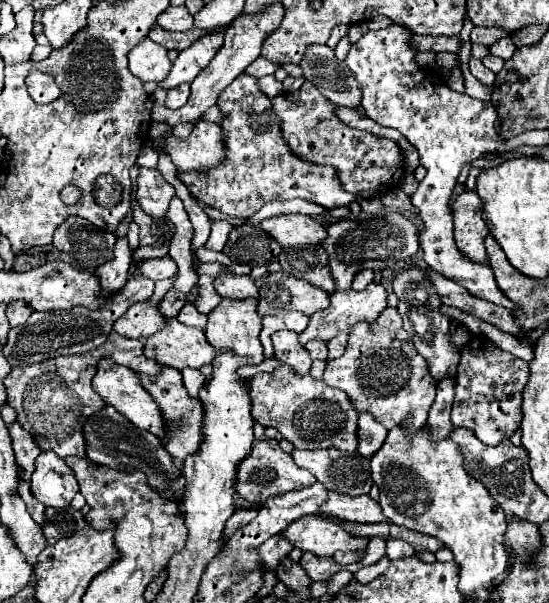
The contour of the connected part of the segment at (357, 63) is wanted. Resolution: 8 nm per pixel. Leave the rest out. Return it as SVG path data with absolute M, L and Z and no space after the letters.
M392 23L386 29L368 31L362 39L352 43L344 63L354 73L354 79L362 89L362 107L366 109L366 115L384 127L398 129L418 149L420 163L428 169L428 175L412 195L412 203L424 221L420 245L428 267L436 269L446 279L458 281L476 297L514 311L516 305L502 297L492 269L488 265L468 261L456 249L452 211L448 207L462 167L486 153L496 153L502 147L502 137L494 127L498 117L496 109L492 103L452 91L434 69L424 71L416 63L418 51L412 45L412 37L414 33L406 29L406 25L398 23Z

